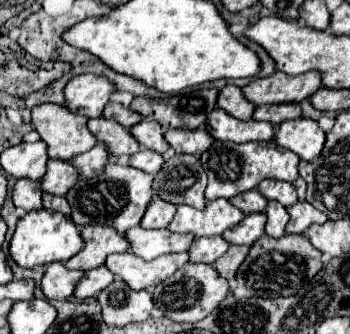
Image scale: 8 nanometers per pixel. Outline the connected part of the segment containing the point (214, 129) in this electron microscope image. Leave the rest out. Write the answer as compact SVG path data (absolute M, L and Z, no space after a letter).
M216 107L206 121L208 133L218 141L234 141L234 143L248 143L248 141L270 141L274 137L274 125L266 121L238 121L230 117L226 111Z

